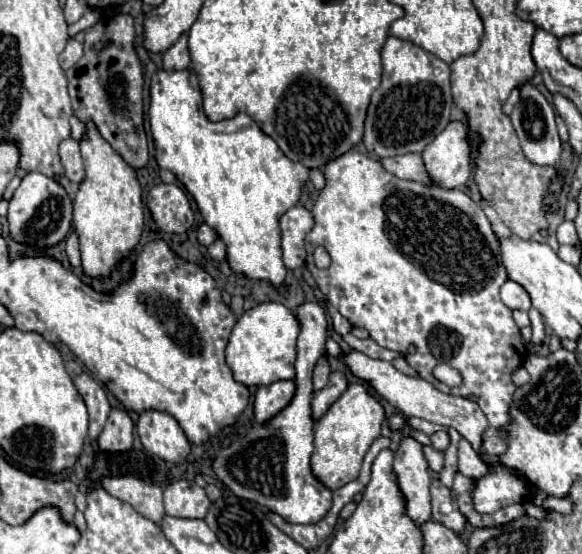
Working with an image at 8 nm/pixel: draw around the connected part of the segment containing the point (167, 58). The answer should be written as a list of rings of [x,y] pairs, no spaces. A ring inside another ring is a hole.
[[[184,33],[176,45],[172,45],[164,55],[164,69],[166,71],[180,71],[190,67],[190,55],[188,55],[188,35]]]

